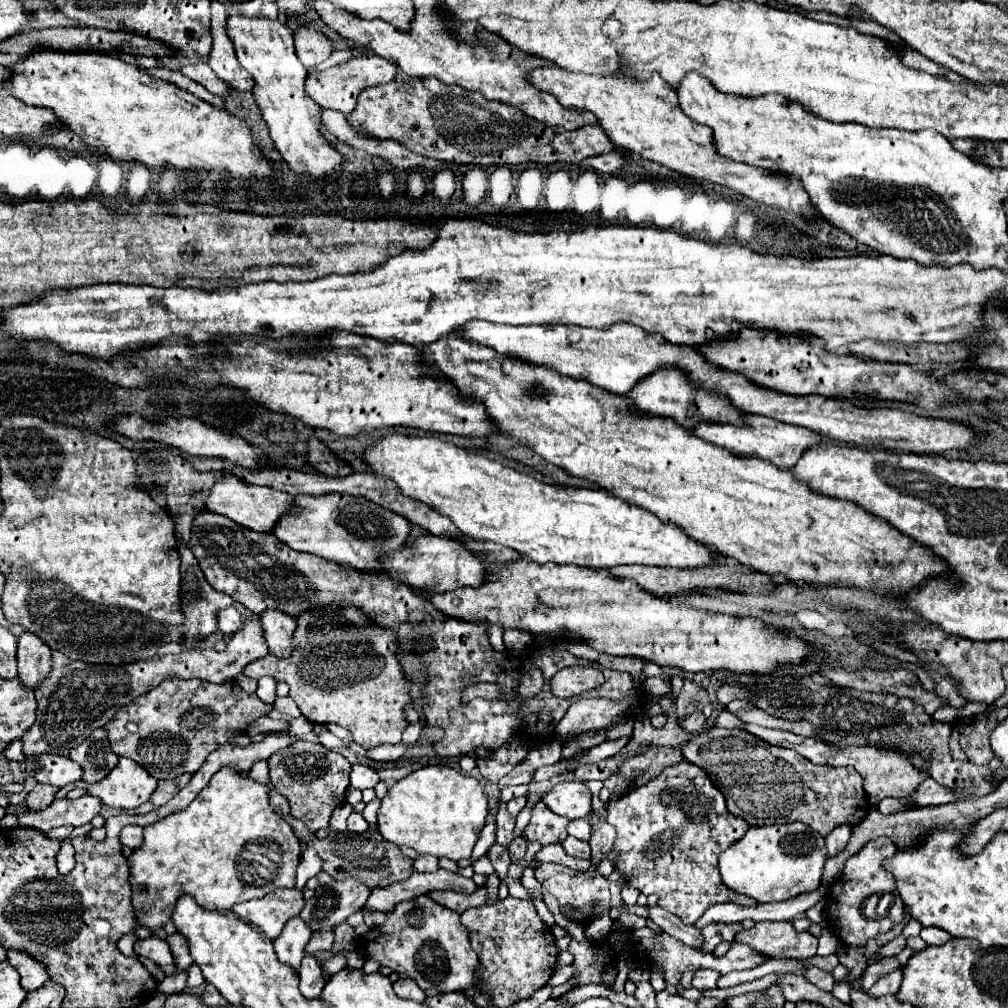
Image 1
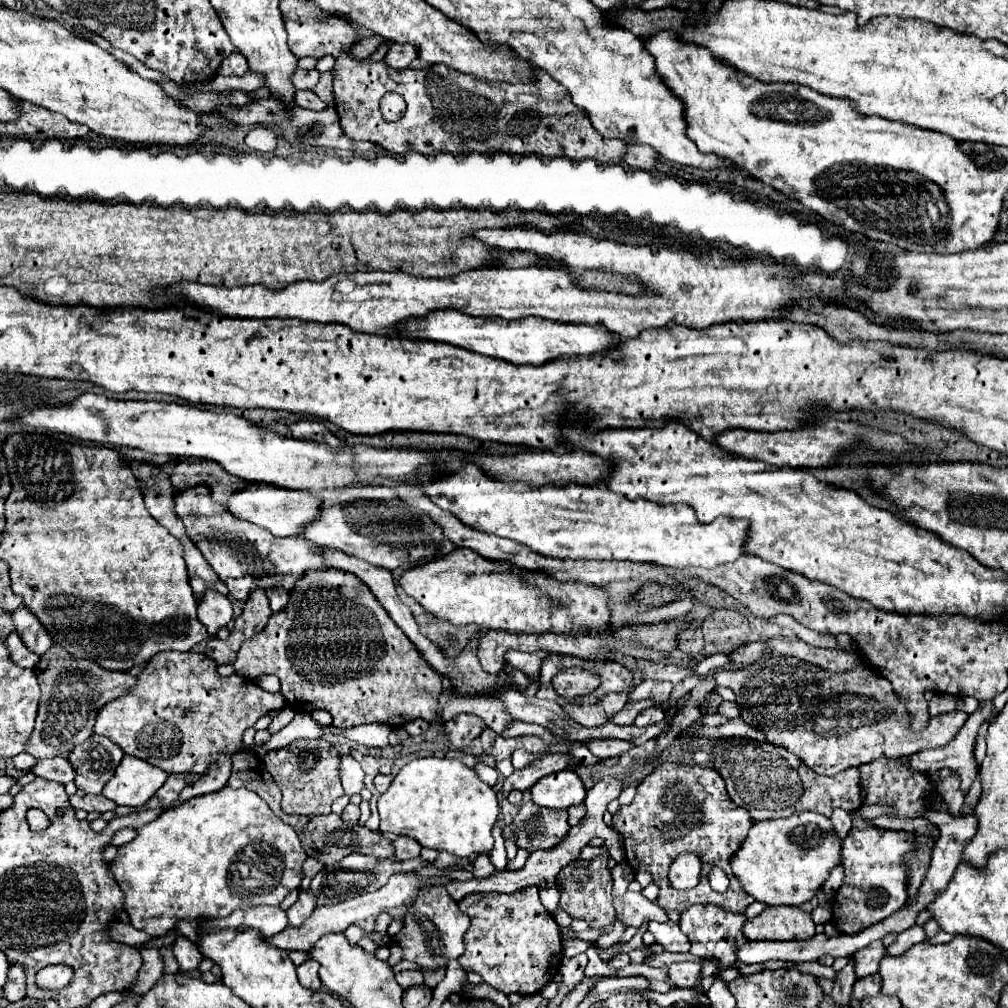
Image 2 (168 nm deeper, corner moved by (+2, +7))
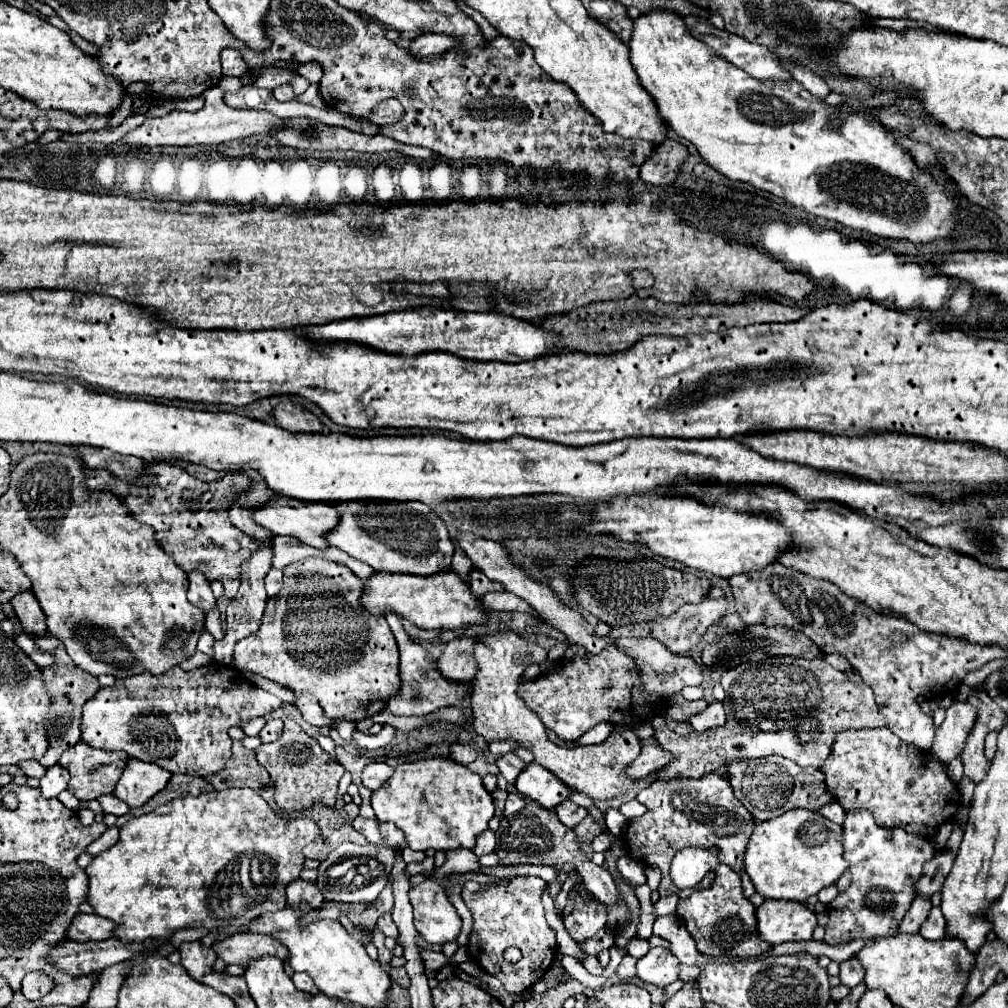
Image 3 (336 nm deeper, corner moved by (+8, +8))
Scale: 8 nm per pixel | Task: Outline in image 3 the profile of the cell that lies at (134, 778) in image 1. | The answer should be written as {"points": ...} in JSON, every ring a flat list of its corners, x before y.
{"points":[[128,759,122,777,114,785,114,795,122,799,130,809,134,809,144,805,158,791,162,791,170,777,172,777,170,771,154,763]]}

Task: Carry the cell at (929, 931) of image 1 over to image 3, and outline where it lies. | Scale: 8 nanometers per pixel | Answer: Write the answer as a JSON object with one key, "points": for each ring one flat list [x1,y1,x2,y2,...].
{"points":[[934,907,928,915,928,919,924,921,920,935,926,939,944,939,946,937,946,919,942,915,942,911,938,907]]}

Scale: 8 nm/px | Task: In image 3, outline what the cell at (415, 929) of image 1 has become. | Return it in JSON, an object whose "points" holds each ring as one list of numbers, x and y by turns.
{"points":[[426,879,412,887,410,903,414,907,414,925,428,943,444,945,456,941,462,919,436,881]]}

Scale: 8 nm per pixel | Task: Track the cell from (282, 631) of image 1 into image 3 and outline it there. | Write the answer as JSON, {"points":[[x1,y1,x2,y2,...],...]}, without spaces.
{"points":[[272,567,272,569,268,571,264,583,266,583,266,593,268,593,268,597,276,597,276,595,280,593,280,589,282,589,282,569,274,569,274,567]]}

